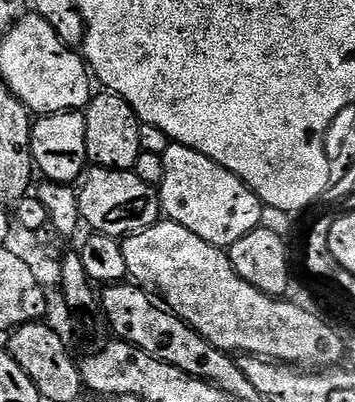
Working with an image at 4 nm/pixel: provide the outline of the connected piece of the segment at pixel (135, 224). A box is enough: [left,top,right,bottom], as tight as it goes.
[77,167,163,239]

